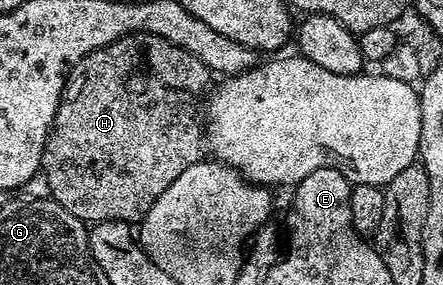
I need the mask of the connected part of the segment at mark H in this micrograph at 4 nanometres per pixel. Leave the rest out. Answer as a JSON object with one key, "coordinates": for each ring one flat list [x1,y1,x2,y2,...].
{"coordinates":[[137,31,133,35,126,35,109,45,99,47,96,51,90,51,67,76,67,84,64,85,63,95,59,99,59,108,55,114,51,132,47,134,45,141,41,175,42,178,47,178,47,187,51,190,48,191,50,198,63,206,69,213,73,213,73,217,83,220,87,225,108,223,109,221,134,224,136,221,142,220,143,215,149,213,153,201,157,201,157,197,161,197,161,193,165,193,165,189,169,189,169,185,173,185,173,181,177,181,177,177,181,177,181,173,185,173,185,169,189,165,200,162,199,150,202,152,205,147,205,131,201,126,200,103,212,79,213,72,204,63,197,61,197,57,193,57,193,53,185,53,185,49,181,49,181,45,173,45,173,41,165,41,165,37,150,35,147,31]]}

